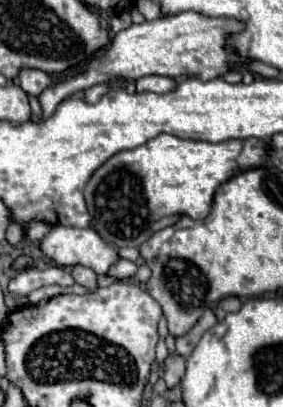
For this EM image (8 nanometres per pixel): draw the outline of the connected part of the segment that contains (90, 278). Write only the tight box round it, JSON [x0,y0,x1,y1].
[72,266,96,292]

